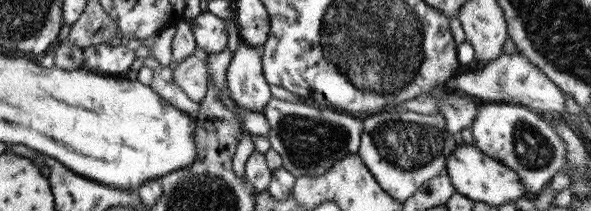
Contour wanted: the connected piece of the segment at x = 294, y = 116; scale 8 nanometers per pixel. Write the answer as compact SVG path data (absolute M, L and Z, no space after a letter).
M274 97L264 107L263 114L271 125L268 134L270 147L281 155L282 168L295 178L320 177L330 171L334 163L359 150L364 124L352 114L315 105L310 107L304 103L289 103Z

